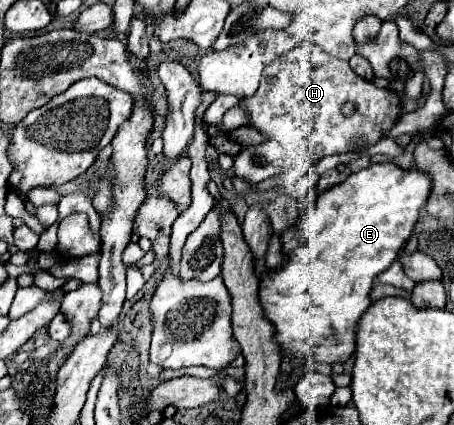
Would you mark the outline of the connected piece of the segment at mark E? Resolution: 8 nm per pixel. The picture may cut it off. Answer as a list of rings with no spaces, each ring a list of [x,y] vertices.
[[[386,161],[386,163],[378,163],[378,165],[370,165],[358,173],[352,173],[344,183],[334,185],[332,189],[324,191],[318,195],[316,205],[306,211],[306,215],[298,221],[296,229],[288,229],[288,233],[284,233],[282,237],[282,249],[284,255],[288,257],[288,261],[276,269],[276,271],[268,271],[266,277],[262,277],[260,283],[260,305],[266,311],[266,317],[274,323],[276,327],[276,341],[282,347],[284,357],[296,357],[296,355],[304,355],[308,361],[324,361],[324,363],[344,363],[356,349],[356,333],[358,333],[358,321],[360,317],[368,311],[368,307],[372,305],[370,301],[370,289],[372,283],[376,279],[376,275],[384,269],[388,269],[388,265],[392,265],[392,261],[398,257],[398,253],[404,249],[406,241],[412,237],[414,227],[420,219],[420,209],[426,205],[428,197],[430,197],[430,187],[432,187],[432,179],[428,177],[428,173],[420,171],[418,167],[410,167],[410,169],[402,169],[398,167],[394,161]]]

